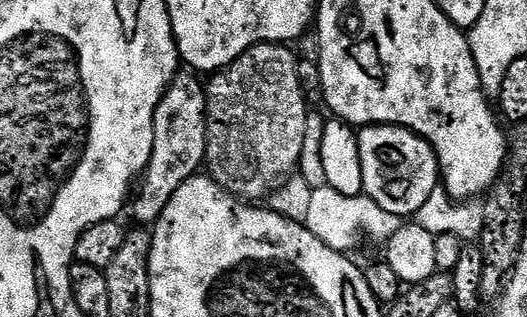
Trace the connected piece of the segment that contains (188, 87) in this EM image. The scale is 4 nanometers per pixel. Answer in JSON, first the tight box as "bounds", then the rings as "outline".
{"bounds":[133,71,207,225],"outline":[[[192,71],[177,72],[154,112],[153,154],[143,175],[143,188],[133,206],[133,216],[138,225],[155,223],[178,187],[196,175],[206,161],[207,94],[204,83],[198,79],[200,77]]]}

